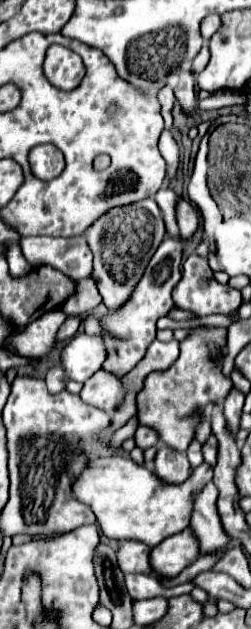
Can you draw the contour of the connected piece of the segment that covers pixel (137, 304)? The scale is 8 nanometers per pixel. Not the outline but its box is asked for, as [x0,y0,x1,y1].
[101,238,183,374]

